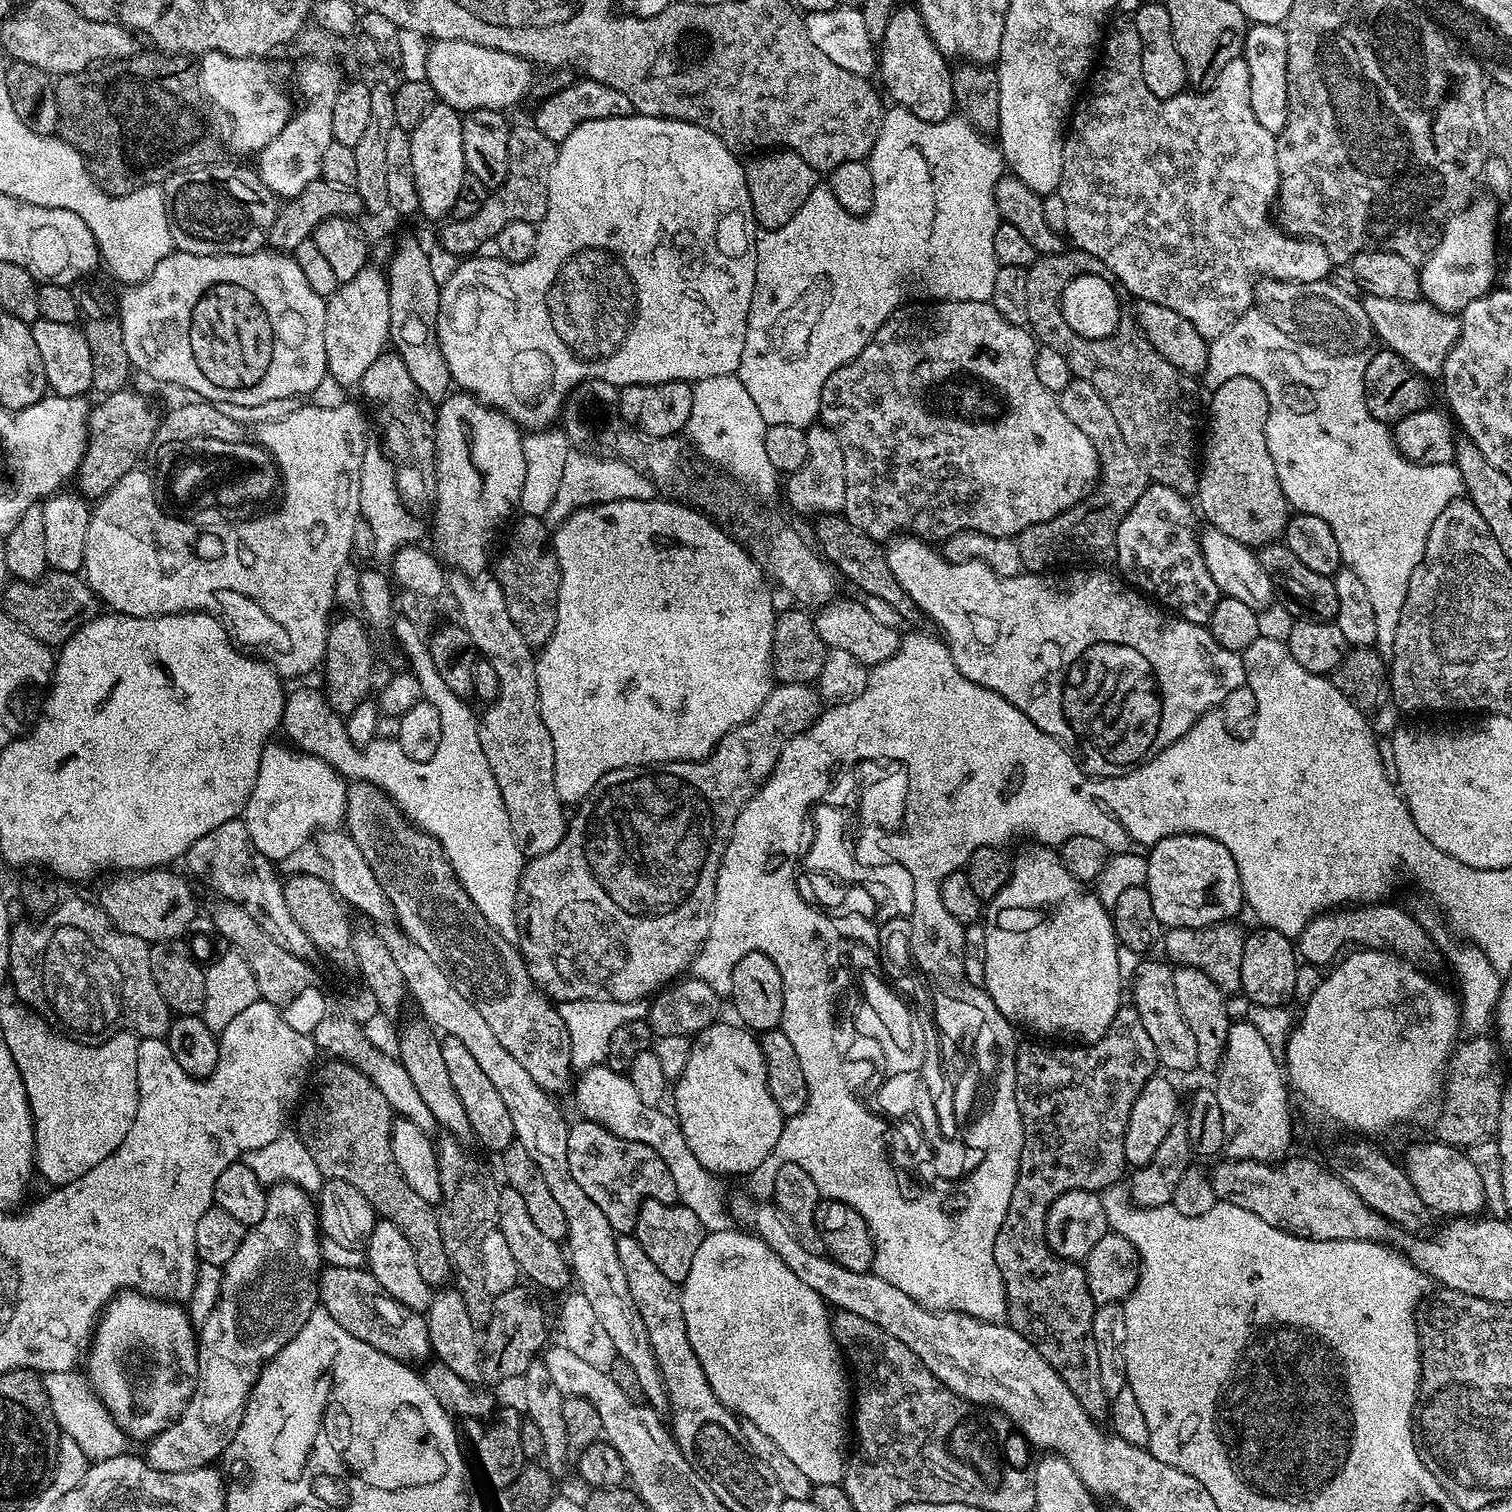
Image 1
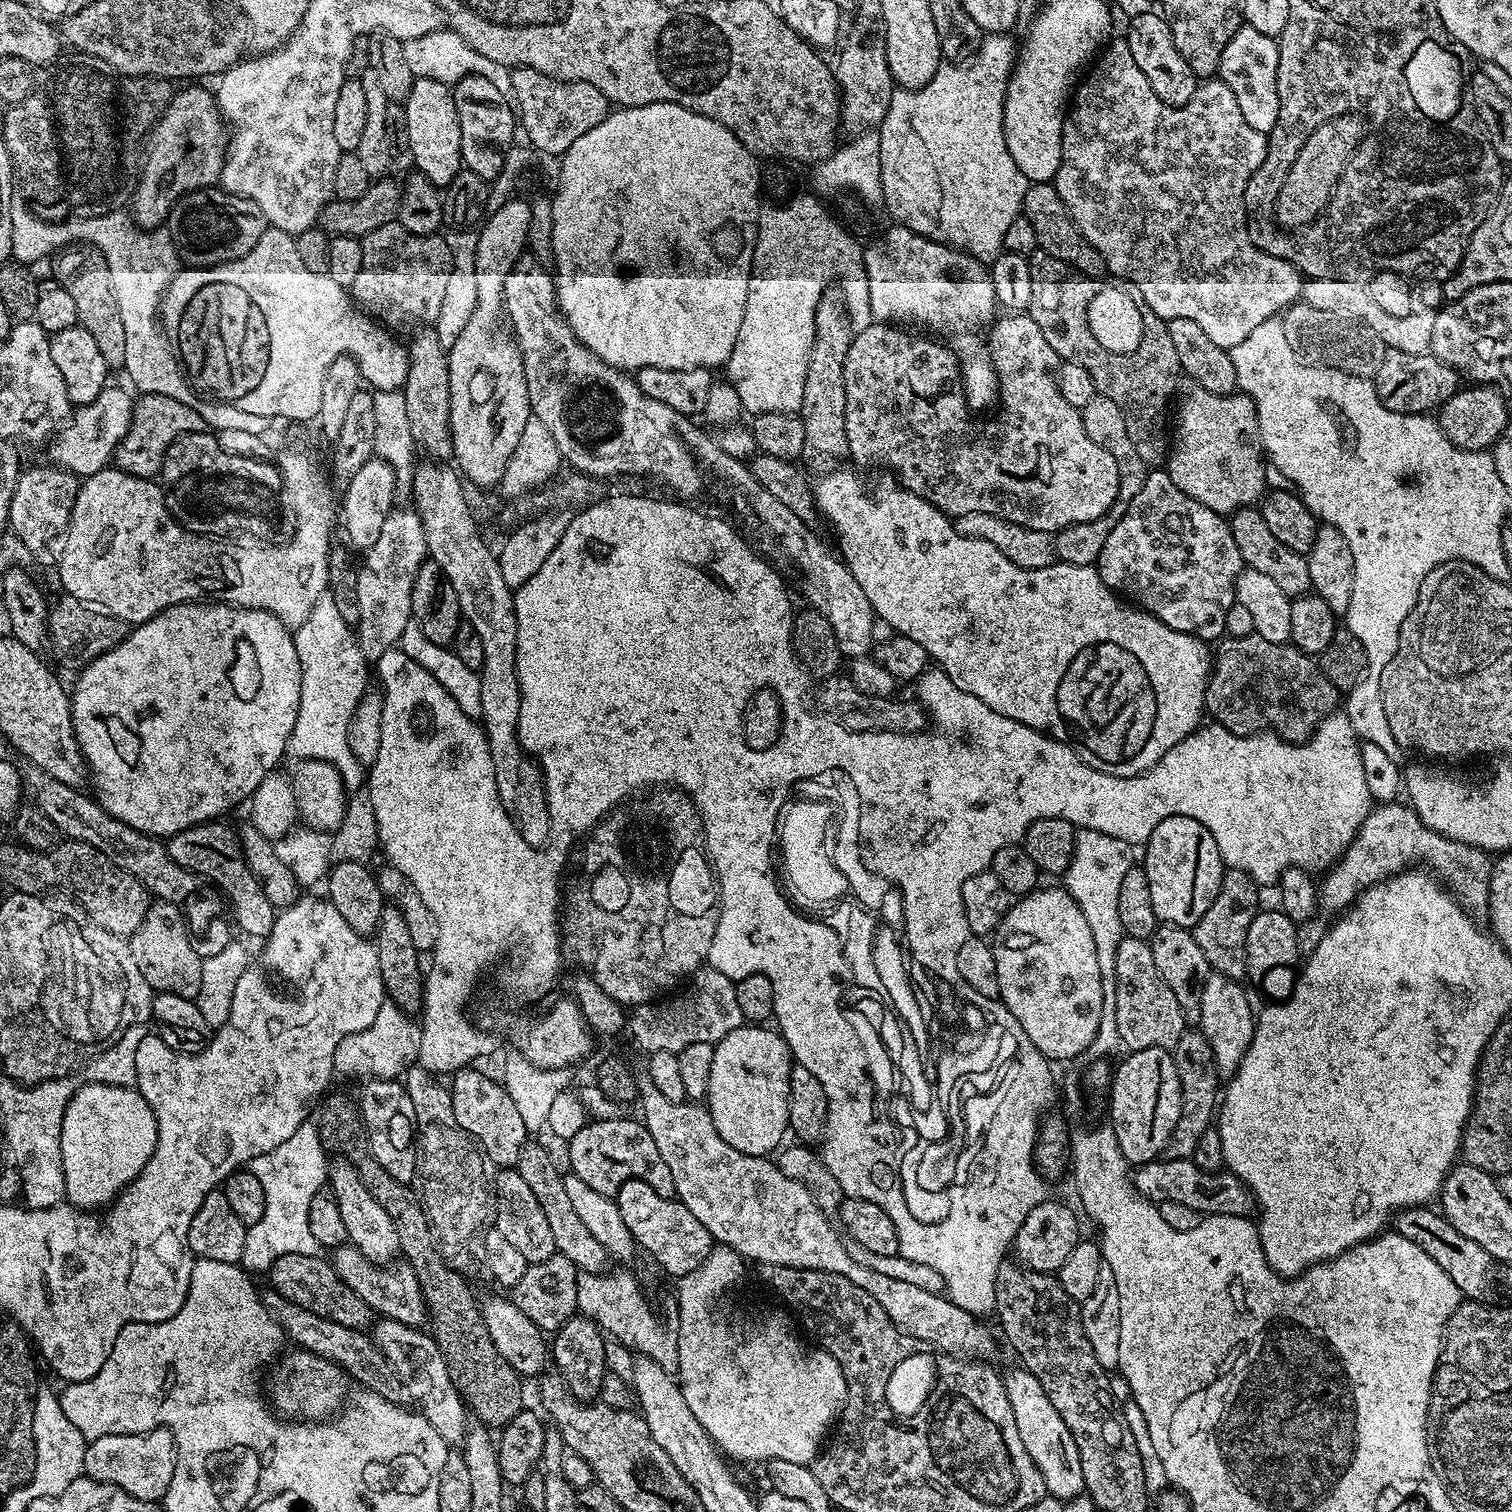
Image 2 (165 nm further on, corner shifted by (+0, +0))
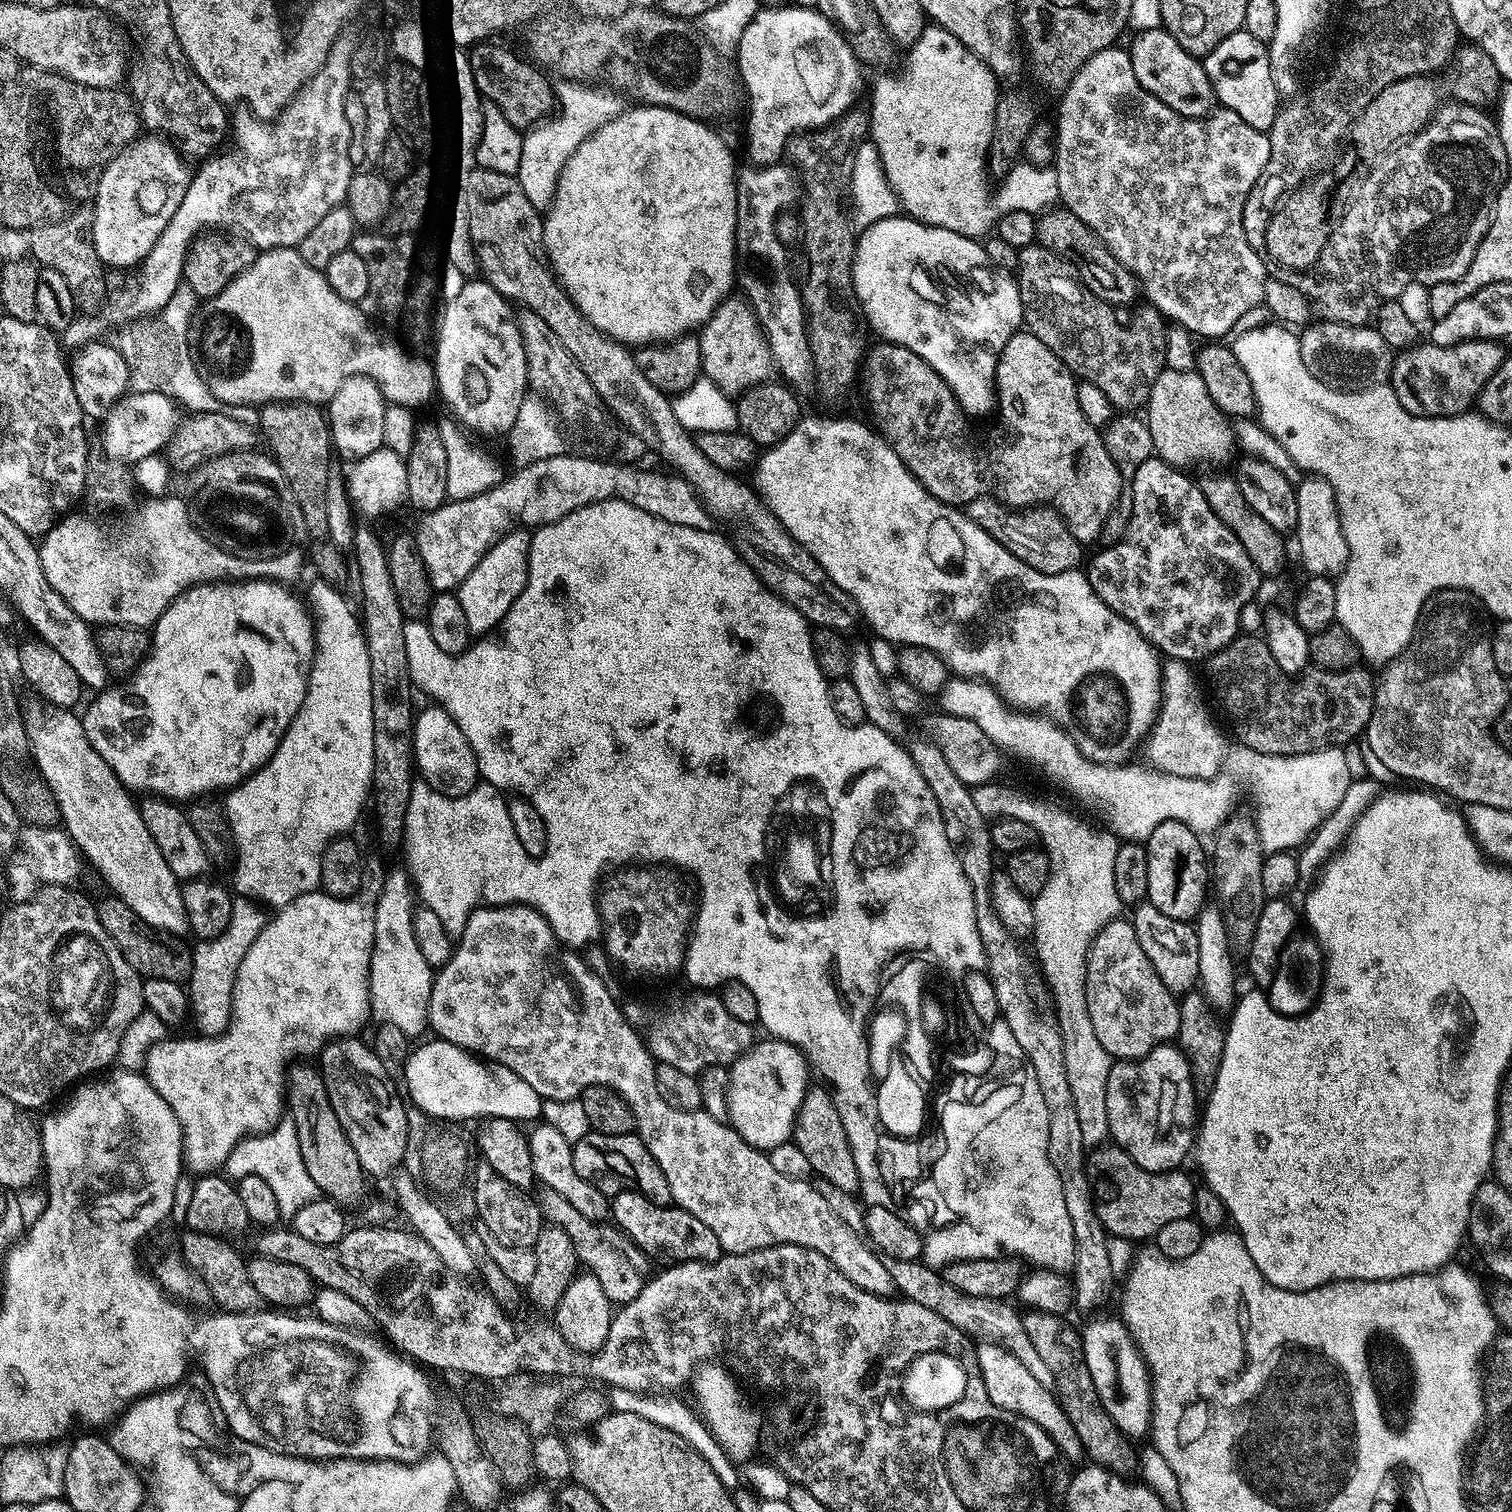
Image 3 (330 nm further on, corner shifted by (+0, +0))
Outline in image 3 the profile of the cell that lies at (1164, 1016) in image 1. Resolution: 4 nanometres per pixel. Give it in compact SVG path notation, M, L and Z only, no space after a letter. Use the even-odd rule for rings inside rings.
M1131 919L1111 920L1092 940L1092 951L1088 954L1088 1009L1098 1040L1116 1060L1141 1060L1150 1054L1150 1050L1175 1041L1180 1035L1177 997L1162 986L1162 978L1158 978L1154 966L1150 966L1150 958L1146 958L1146 950L1142 950L1142 945L1138 943L1138 934Z

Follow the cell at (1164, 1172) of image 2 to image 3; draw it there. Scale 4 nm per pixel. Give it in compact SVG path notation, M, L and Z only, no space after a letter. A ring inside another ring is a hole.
M1115 1146L1099 1147L1086 1160L1088 1169L1088 1178L1092 1181L1092 1199L1096 1201L1096 1213L1100 1219L1100 1225L1103 1226L1105 1233L1109 1237L1121 1236L1124 1240L1144 1240L1155 1237L1158 1230L1162 1230L1162 1226L1167 1226L1170 1222L1174 1222L1177 1218L1186 1218L1192 1216L1193 1209L1193 1191L1194 1183L1186 1173L1180 1172L1184 1170L1169 1170L1167 1172L1151 1172L1142 1166L1138 1166L1138 1162L1134 1162L1134 1158L1130 1158L1130 1154L1126 1154L1120 1148Z

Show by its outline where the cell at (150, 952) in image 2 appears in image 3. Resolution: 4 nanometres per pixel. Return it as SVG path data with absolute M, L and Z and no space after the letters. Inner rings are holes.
M108 894L104 901L96 904L96 913L104 929L116 939L126 962L130 962L130 966L139 972L141 977L175 984L184 984L190 980L193 945L187 944L183 935L150 926L114 894Z

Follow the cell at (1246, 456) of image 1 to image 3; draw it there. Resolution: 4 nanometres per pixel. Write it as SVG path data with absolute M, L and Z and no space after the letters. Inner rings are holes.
M1161 369L1151 388L1146 405L1146 423L1150 430L1153 451L1168 465L1185 469L1194 464L1218 466L1226 463L1236 450L1231 419L1217 410L1206 391L1206 384L1195 369Z

